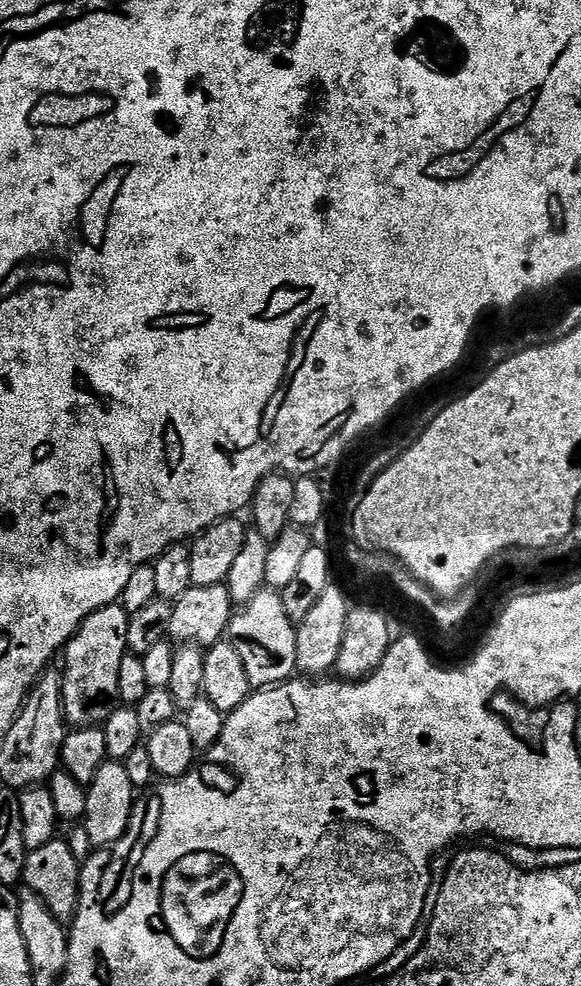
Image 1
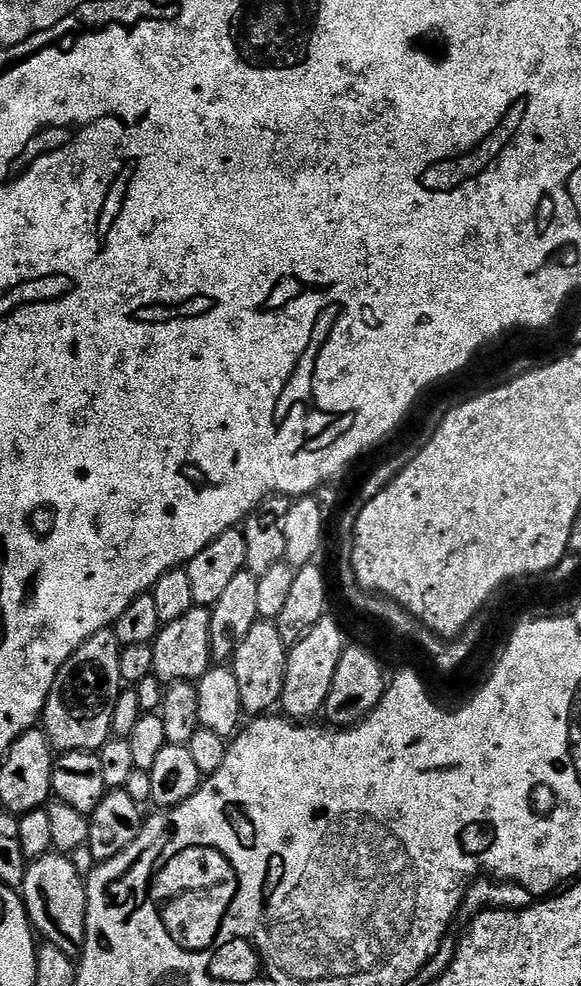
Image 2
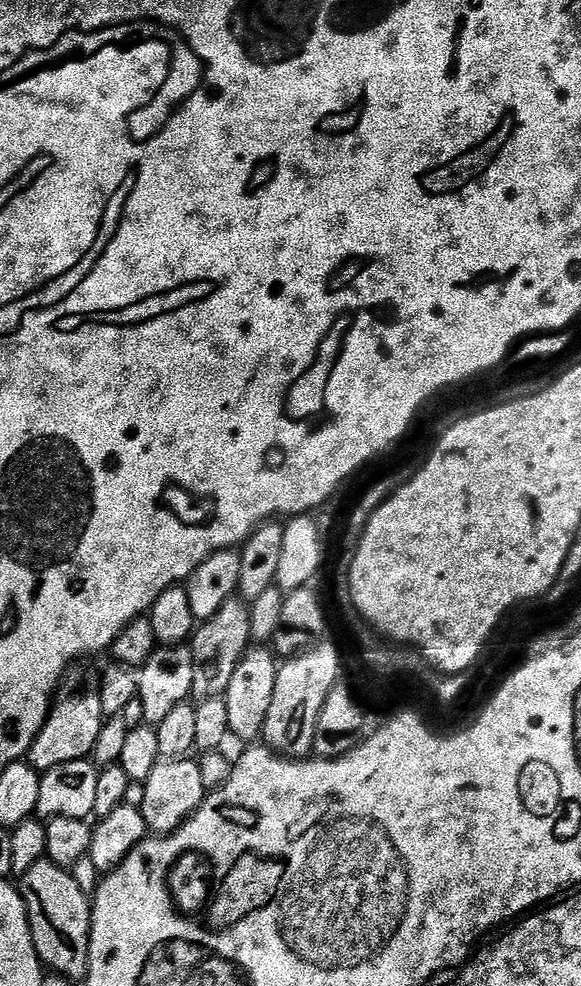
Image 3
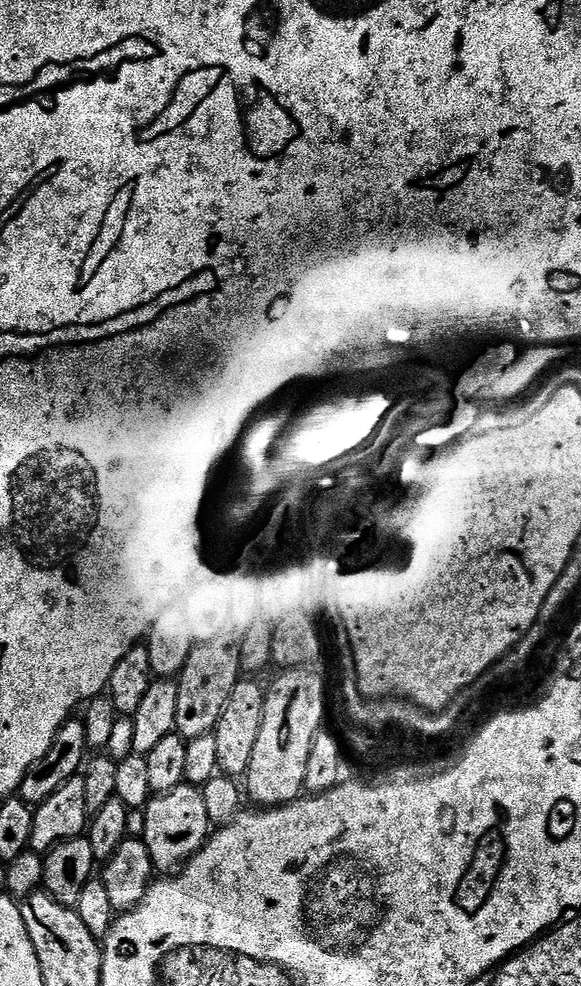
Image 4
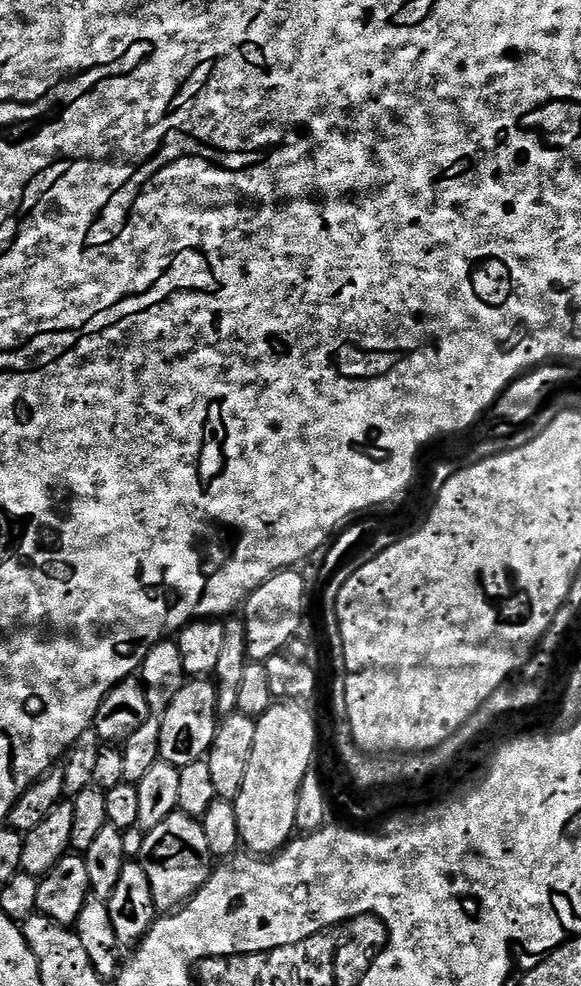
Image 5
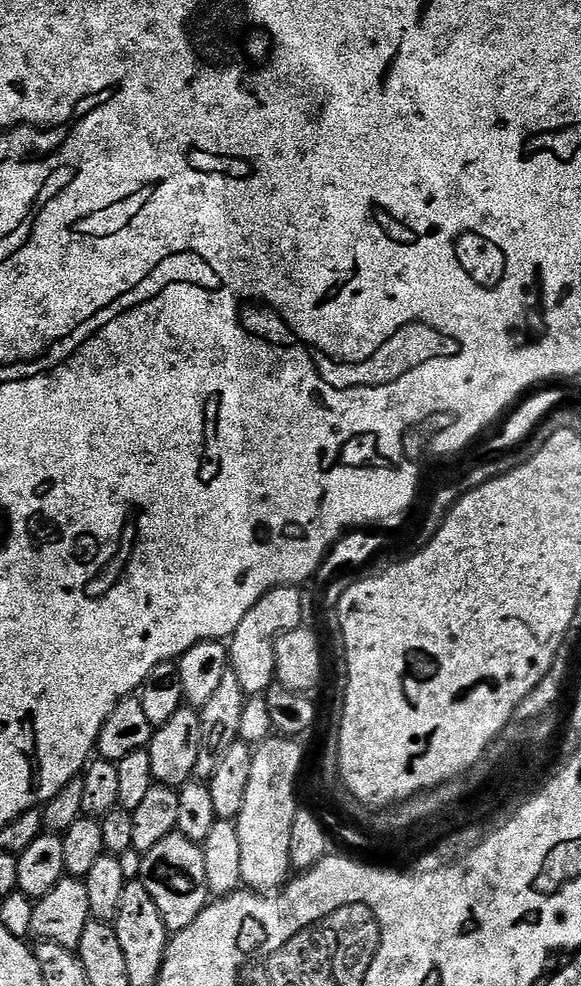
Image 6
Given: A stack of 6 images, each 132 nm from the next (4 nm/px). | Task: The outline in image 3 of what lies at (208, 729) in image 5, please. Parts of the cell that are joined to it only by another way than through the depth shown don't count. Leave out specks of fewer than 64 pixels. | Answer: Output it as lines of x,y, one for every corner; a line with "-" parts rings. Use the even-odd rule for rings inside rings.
243,599
227,600
214,614
214,618
203,621
190,637
190,647
194,658
194,686
192,696
197,701
209,700
211,696
223,697
230,686
230,678
238,668
238,662
244,657
253,643
250,630
250,608

